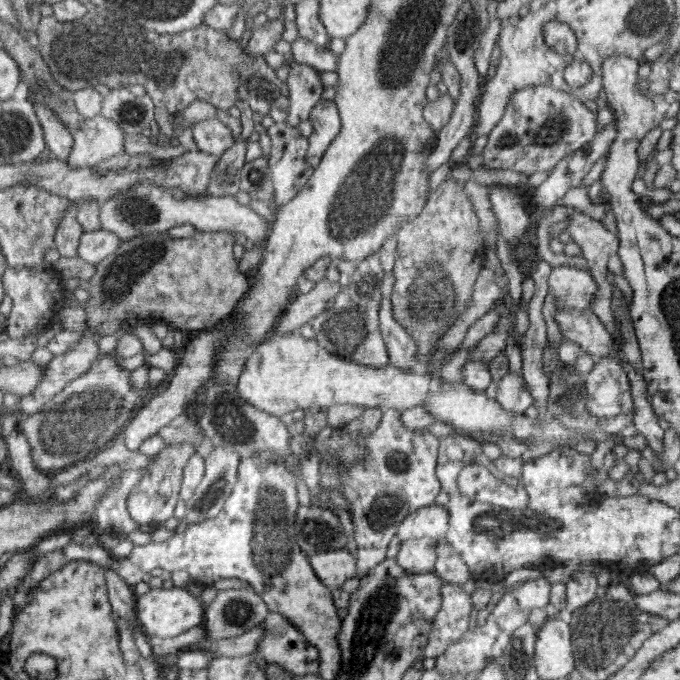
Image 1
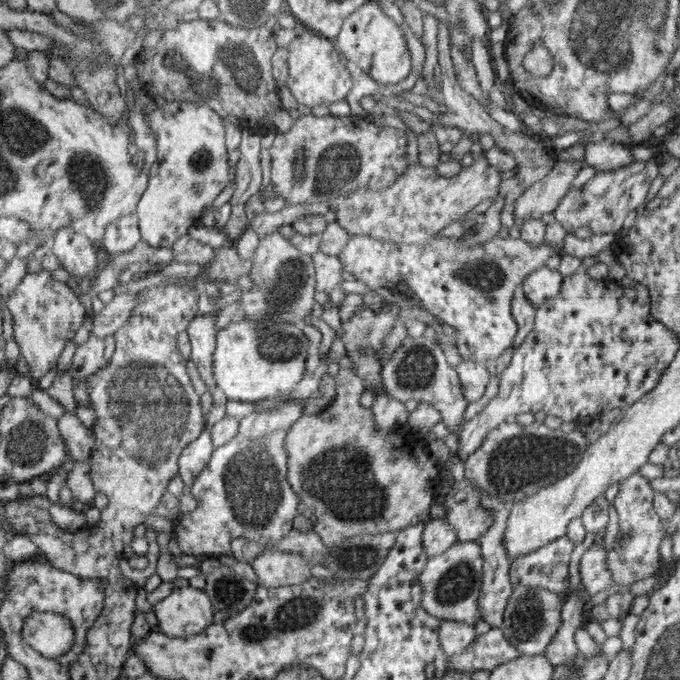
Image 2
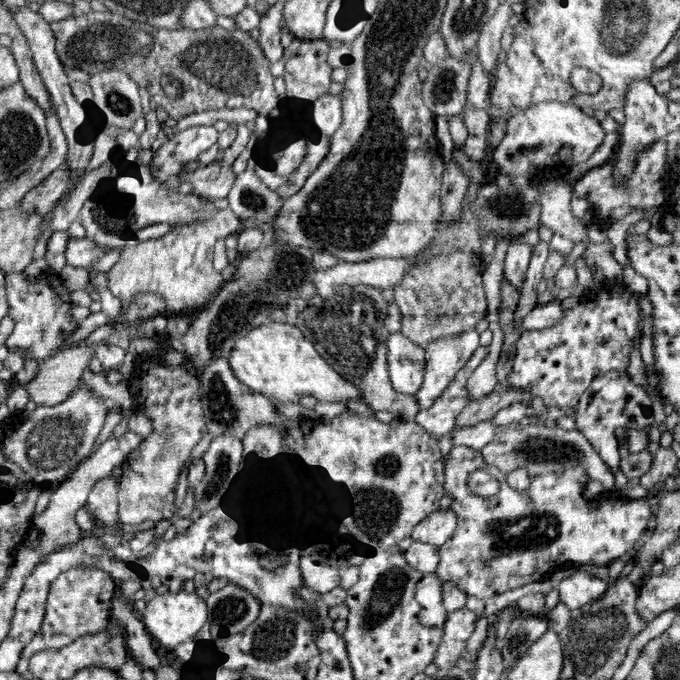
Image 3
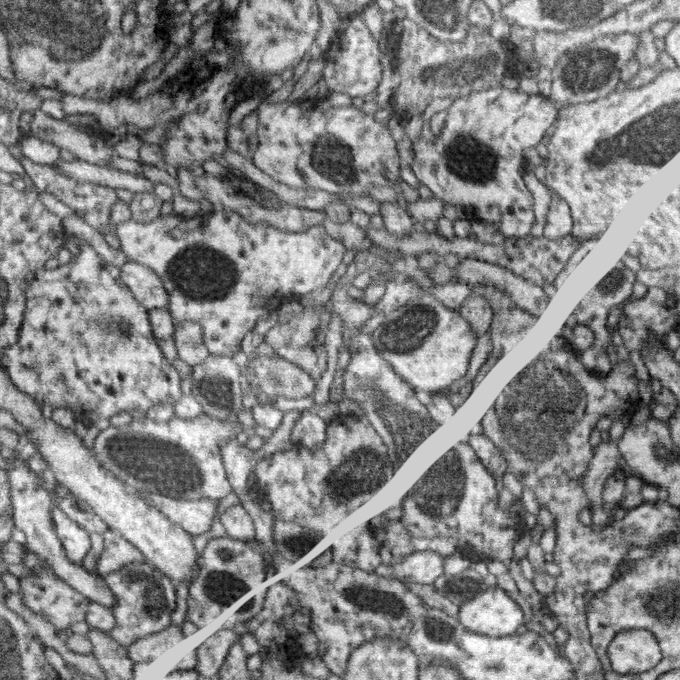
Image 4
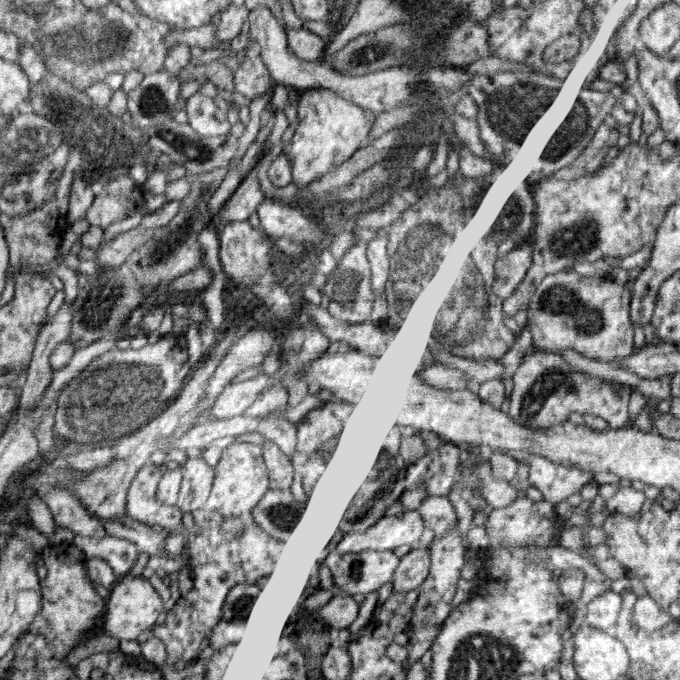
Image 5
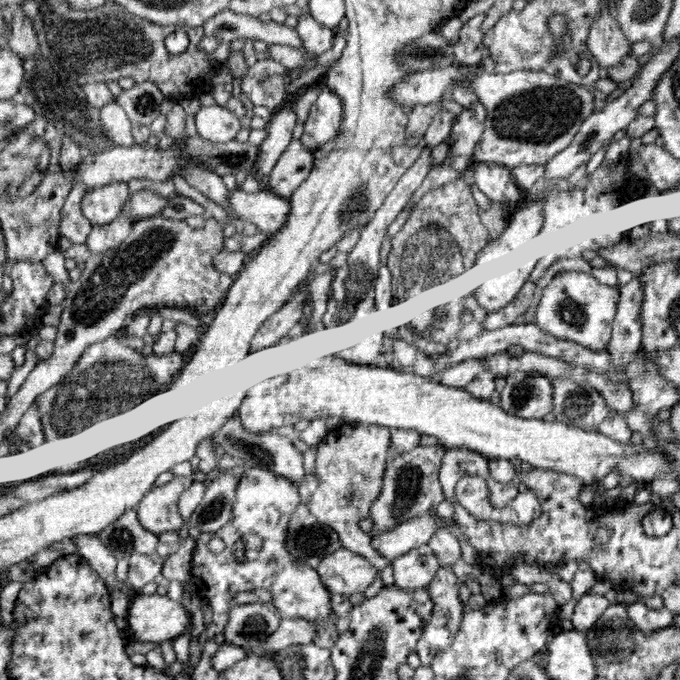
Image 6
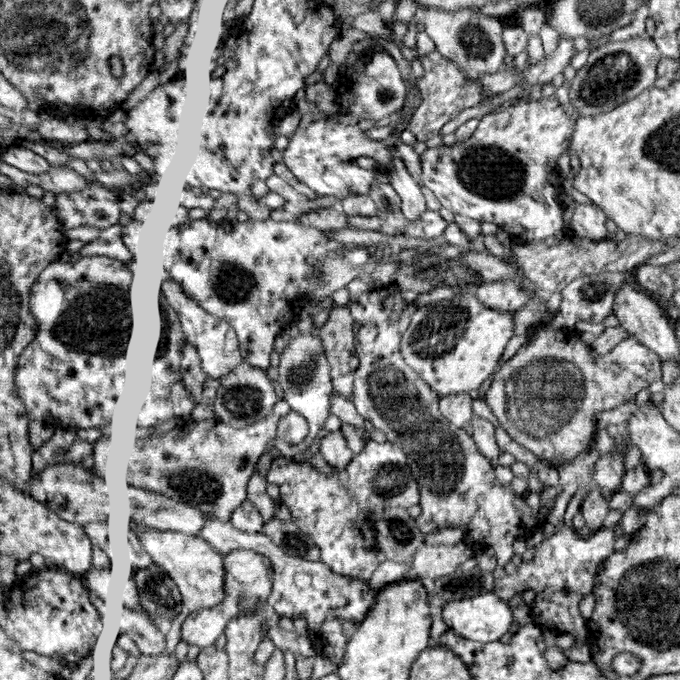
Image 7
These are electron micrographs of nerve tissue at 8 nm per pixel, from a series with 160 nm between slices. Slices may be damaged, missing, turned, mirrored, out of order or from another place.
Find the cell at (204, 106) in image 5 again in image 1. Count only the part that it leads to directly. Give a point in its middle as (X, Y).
(212, 137)

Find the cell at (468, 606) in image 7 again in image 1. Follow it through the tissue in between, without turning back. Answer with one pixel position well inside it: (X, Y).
(167, 613)

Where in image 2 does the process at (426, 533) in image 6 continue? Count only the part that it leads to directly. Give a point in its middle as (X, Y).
(461, 507)

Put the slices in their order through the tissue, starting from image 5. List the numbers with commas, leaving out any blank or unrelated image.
5, 6, 1, 3, 2, 4, 7

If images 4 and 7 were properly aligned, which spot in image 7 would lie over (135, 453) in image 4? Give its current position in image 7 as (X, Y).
(152, 463)

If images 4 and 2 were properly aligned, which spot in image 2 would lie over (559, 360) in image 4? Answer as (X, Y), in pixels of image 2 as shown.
(123, 352)

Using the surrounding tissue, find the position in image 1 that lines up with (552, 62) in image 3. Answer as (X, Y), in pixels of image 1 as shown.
(549, 61)

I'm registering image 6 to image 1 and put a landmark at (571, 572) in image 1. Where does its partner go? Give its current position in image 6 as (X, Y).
(575, 585)

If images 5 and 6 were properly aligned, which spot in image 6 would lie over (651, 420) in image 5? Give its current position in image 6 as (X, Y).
(646, 423)

